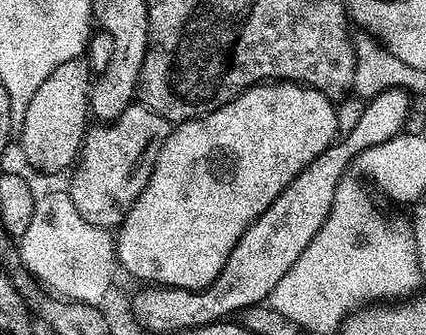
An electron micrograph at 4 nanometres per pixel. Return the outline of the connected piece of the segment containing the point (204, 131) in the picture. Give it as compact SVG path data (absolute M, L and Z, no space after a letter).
M266 82L256 84L253 88L248 88L247 91L241 92L231 102L219 106L219 110L209 112L205 116L200 116L194 120L180 121L170 131L167 142L163 142L163 150L159 150L159 158L155 158L155 166L151 170L151 178L147 182L143 194L139 194L139 198L135 200L135 206L131 206L131 210L127 210L121 227L116 229L115 243L117 246L118 265L124 271L126 268L135 279L143 280L139 282L148 282L150 285L185 288L187 291L195 292L215 282L219 278L220 271L223 270L224 263L227 262L228 255L231 254L231 250L235 249L235 244L239 242L243 232L279 198L279 194L283 192L284 188L313 159L319 157L319 154L322 154L330 144L338 139L337 112L333 108L336 108L334 101L330 100L328 96L322 94L319 90L308 88L306 84Z

